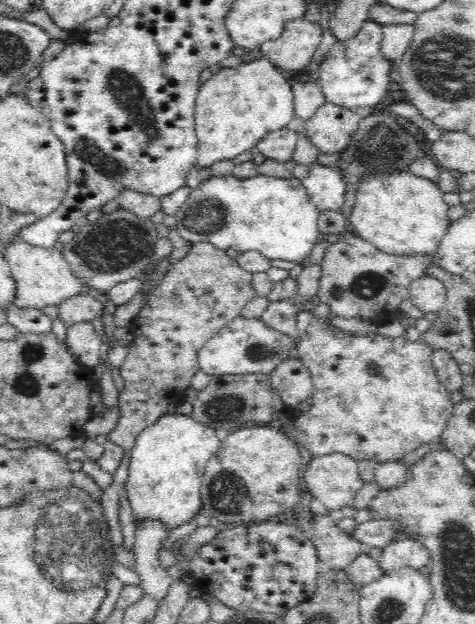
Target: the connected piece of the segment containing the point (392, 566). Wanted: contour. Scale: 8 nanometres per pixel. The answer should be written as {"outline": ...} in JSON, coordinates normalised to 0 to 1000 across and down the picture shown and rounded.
{"outline":[[[842,861],[836,867],[808,875],[798,894],[798,909],[806,918],[823,918],[846,909],[861,909],[882,915],[903,905],[907,889],[886,869],[857,861]]]}

